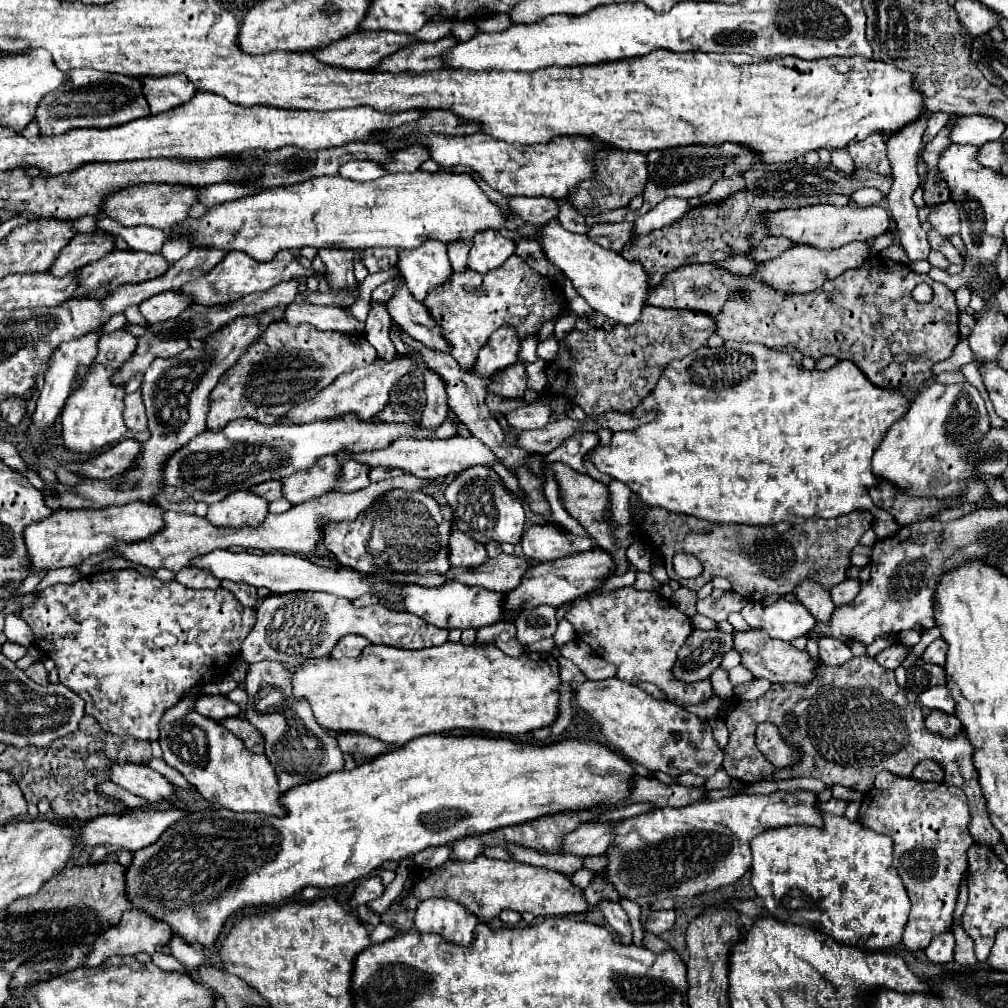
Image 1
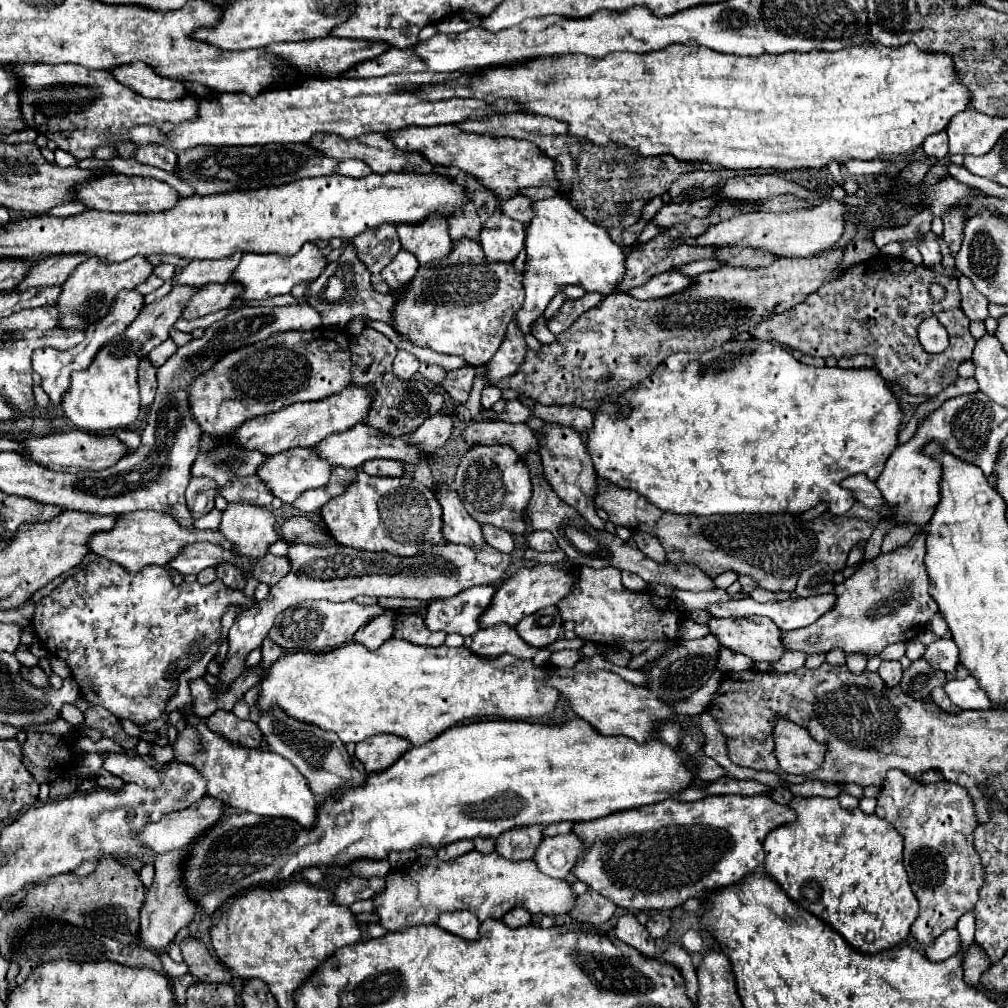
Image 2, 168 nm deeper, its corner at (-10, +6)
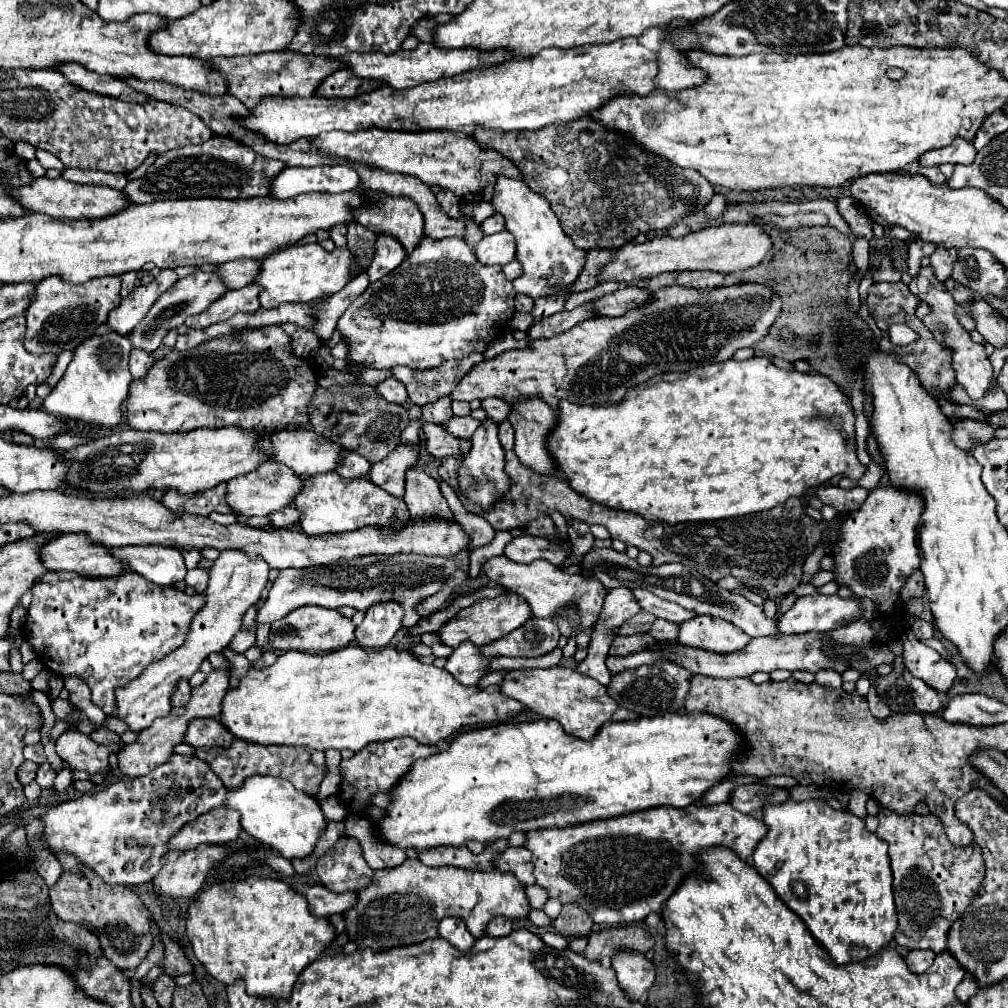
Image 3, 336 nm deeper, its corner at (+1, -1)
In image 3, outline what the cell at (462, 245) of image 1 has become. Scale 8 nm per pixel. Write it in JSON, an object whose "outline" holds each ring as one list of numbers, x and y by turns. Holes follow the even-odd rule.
{"outline":[[449,189,439,191,439,193,437,193,437,203,439,203,439,207,441,207,451,219,461,219,459,199,455,197,455,193,451,193]]}

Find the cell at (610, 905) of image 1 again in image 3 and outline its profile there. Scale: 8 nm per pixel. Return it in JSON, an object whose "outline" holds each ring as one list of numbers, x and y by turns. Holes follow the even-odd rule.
{"outline":[[623,949,611,955,611,965,619,977,619,985,627,989,631,999,645,999,647,991,655,981,655,969,645,955]]}

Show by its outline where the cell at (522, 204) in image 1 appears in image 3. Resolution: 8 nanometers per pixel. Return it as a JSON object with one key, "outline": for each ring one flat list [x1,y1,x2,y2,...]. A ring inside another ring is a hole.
{"outline":[[493,213,491,217,487,217,483,223,481,223,481,229,485,235,491,235,491,233,499,233,505,229,505,219,501,217,501,213]]}

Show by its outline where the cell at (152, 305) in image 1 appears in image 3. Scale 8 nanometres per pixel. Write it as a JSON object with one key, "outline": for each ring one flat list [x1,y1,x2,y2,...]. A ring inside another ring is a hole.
{"outline":[[255,283,245,285,241,289,231,289,231,291,223,293,219,299,213,301,205,309,205,315,209,315,213,323,219,323,219,321,225,321,225,319,233,317,239,311,253,313,261,307,257,295,259,295,259,285,255,285]]}

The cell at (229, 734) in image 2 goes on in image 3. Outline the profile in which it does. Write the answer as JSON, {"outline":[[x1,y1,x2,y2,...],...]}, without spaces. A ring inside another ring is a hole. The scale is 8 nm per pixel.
{"outline":[[193,719,185,733,185,743,199,747,231,747,233,735,229,729,217,719]]}

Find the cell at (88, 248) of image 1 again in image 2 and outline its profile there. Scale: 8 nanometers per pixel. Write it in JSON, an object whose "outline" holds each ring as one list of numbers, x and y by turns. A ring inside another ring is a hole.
{"outline":[[60,254,60,256,44,258,28,270,24,280,16,286,16,290,42,288,42,286,62,286,64,280,72,274,72,270,84,260,88,260,88,256]]}

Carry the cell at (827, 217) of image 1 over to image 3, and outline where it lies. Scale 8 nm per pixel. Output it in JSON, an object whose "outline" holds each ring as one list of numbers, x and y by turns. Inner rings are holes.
{"outline":[[719,225,709,227,699,233,689,233,685,237,651,237,645,243,627,243,619,247,615,259,601,271,601,279,633,281,641,277,655,277,665,271,685,271,685,269,711,269,723,273,737,273,757,267,763,257,773,247,771,237,759,225]]}

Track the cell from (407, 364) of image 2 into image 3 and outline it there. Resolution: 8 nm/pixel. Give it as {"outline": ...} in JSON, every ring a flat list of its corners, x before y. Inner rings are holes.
{"outline":[[387,377,385,381,381,381,377,385,377,393,391,403,405,403,407,401,405,385,401,381,397,381,395,377]]}

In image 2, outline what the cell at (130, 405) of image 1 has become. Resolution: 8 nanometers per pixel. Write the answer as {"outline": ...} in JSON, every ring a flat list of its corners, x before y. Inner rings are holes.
{"outline":[[142,358,138,364,138,384,140,384,140,396,142,406,152,404,154,390,156,390,156,368,148,358]]}

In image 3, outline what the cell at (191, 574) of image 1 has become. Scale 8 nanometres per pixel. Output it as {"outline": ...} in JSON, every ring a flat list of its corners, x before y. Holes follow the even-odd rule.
{"outline":[[191,569,191,571,187,573,187,577,185,577,185,583,187,583,189,587,193,587,197,593,201,593,201,591,207,589,207,581,209,581,209,575,207,575,207,571,203,571,203,569]]}

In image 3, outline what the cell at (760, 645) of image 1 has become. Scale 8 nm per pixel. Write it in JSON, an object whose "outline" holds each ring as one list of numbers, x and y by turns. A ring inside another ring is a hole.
{"outline":[[697,615,695,619,679,625,677,641,681,645,711,653,733,653,743,649,751,637,727,621]]}

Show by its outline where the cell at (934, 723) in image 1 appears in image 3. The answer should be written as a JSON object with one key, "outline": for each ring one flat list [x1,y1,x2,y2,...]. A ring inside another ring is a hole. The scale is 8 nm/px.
{"outline":[[905,671,905,677,907,677,907,683,909,683,911,689,913,689,913,701,915,701,917,711,937,713,937,711,943,707,943,699,941,699,941,695,939,695,935,689,931,689,931,687,925,685,923,681,911,677,907,671]]}

